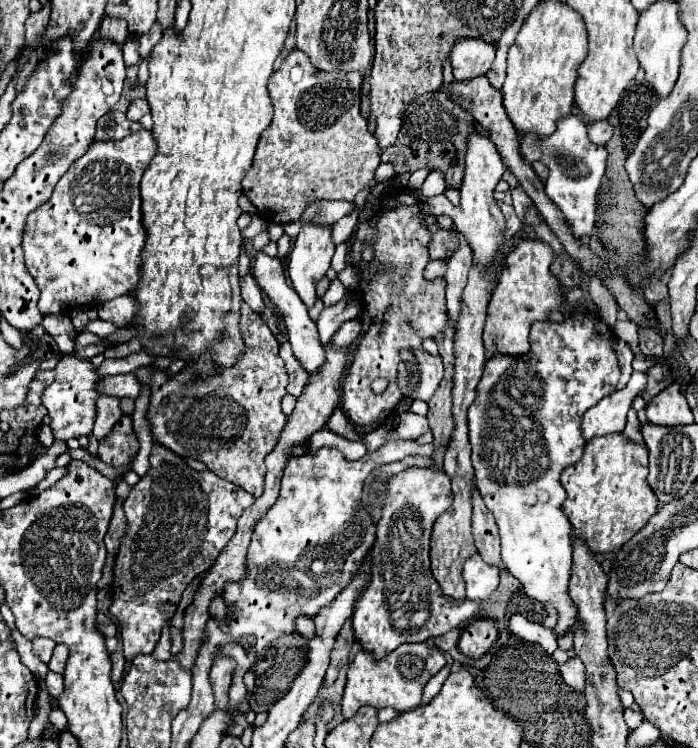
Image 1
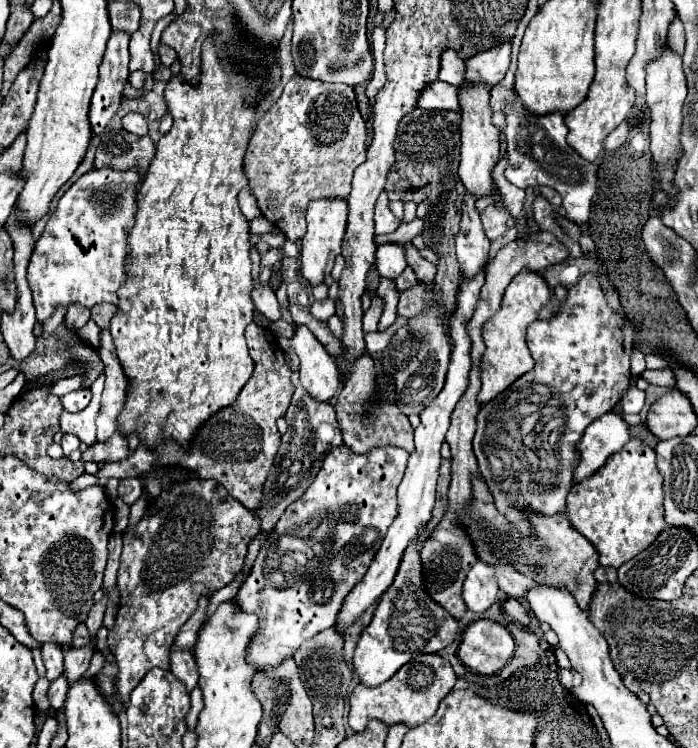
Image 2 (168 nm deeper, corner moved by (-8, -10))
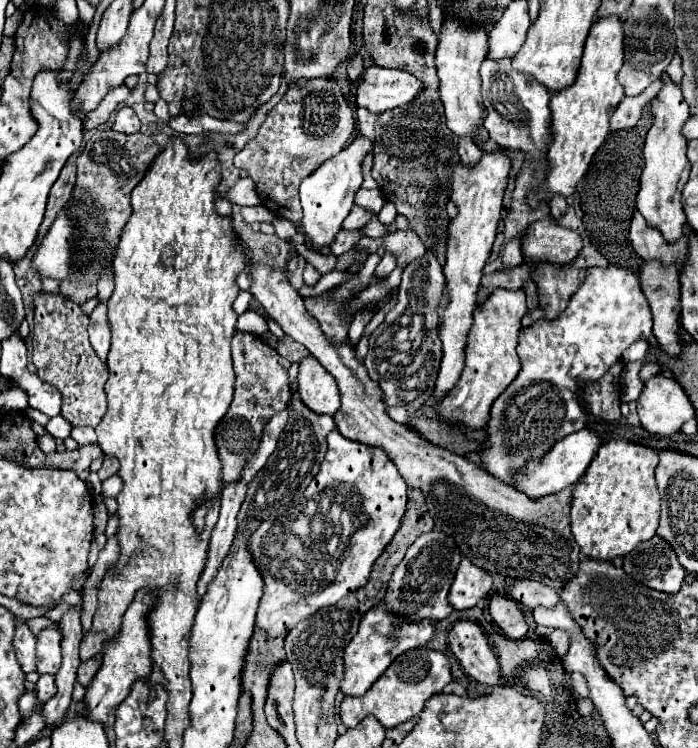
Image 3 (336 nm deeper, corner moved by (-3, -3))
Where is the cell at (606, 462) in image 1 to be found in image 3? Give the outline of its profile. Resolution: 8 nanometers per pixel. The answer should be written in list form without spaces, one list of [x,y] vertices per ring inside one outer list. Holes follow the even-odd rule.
[[[611,439],[599,447],[583,479],[575,485],[573,501],[571,501],[571,531],[585,557],[599,561],[623,557],[631,549],[635,549],[635,545],[655,535],[655,529],[659,525],[659,511],[661,511],[659,491],[653,477],[655,467],[657,467],[657,451],[647,445],[629,439]]]

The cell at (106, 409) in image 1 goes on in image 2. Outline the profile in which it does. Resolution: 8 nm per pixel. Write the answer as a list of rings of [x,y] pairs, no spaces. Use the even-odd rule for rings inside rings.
[[[108,328],[100,332],[98,354],[100,354],[100,360],[104,362],[106,382],[104,382],[102,408],[98,412],[96,426],[98,426],[98,442],[106,442],[116,432],[116,418],[124,408],[124,398],[128,388],[128,378],[122,372]]]

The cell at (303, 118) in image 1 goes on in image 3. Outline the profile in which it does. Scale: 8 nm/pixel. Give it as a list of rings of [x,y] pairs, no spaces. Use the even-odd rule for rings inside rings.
[[[299,79],[291,81],[281,101],[267,113],[257,135],[235,155],[235,167],[247,169],[255,181],[261,203],[275,215],[289,219],[293,225],[301,221],[299,185],[319,169],[325,161],[345,149],[357,125],[355,109],[343,97],[335,79]]]

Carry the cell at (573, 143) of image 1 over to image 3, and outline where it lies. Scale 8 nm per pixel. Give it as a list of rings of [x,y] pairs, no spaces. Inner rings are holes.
[[[511,59],[483,61],[481,79],[483,103],[487,107],[487,121],[483,125],[489,131],[489,137],[503,149],[521,151],[533,167],[539,167],[547,173],[551,169],[551,163],[547,159],[547,147],[553,143],[549,91],[543,89],[543,85],[527,85],[527,77],[511,69]]]

